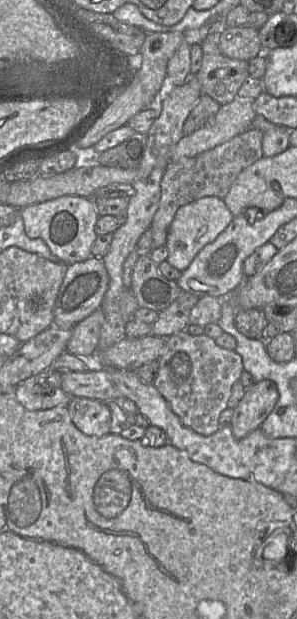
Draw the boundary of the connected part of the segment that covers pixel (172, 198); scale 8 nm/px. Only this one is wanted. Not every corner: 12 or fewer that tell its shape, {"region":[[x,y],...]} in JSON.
{"region":[[249,128],[188,160],[170,162],[150,226],[166,245],[180,207],[224,199],[263,157],[262,130]]}

